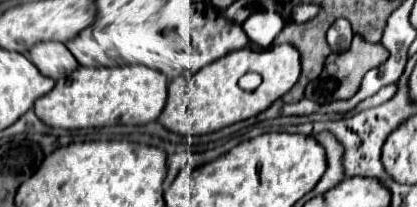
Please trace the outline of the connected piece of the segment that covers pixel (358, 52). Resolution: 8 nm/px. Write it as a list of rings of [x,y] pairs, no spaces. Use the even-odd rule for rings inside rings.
[[[355,35],[353,43],[347,51],[327,57],[323,73],[307,85],[305,97],[313,99],[317,103],[327,103],[327,101],[335,101],[335,99],[349,99],[359,91],[365,73],[371,71],[371,69],[377,69],[379,65],[383,65],[387,61],[387,57],[389,57],[389,51],[381,43],[369,43],[361,35]]]

